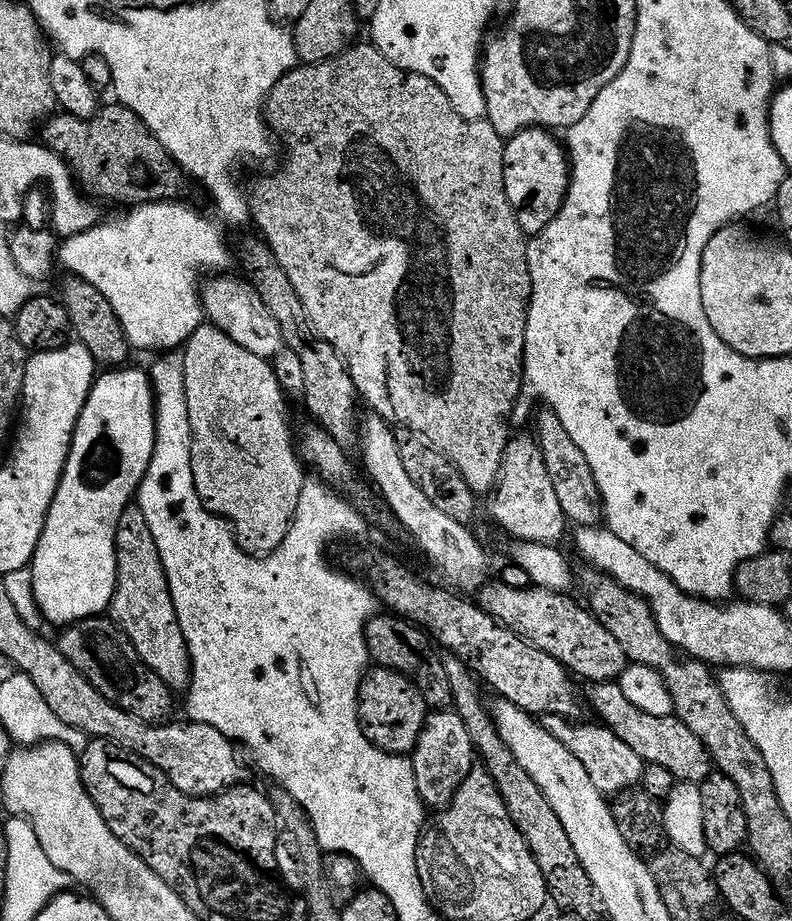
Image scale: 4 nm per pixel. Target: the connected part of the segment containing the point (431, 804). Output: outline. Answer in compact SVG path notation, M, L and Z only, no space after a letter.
M434 708L425 715L424 725L418 734L418 742L412 747L410 759L414 770L414 786L418 786L423 804L432 810L439 810L449 804L462 778L466 778L466 774L474 767L470 733L455 708Z

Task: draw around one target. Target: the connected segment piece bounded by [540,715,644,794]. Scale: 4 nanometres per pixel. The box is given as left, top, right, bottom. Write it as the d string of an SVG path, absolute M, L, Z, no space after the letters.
M563 716L541 717L541 724L550 730L559 741L578 758L590 780L600 792L605 794L619 794L628 787L633 787L641 776L643 761L626 742L622 742L613 731L598 722L569 722Z

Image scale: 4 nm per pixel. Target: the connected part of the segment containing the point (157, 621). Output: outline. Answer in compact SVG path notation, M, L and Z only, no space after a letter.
M129 506L122 510L116 527L116 581L112 601L106 609L107 615L130 638L134 650L138 650L143 662L166 686L173 690L187 689L188 680L192 677L192 663L188 657L186 638L182 638L182 626L176 621L174 602L170 598L170 586L166 582L166 570L162 566L162 558L158 554L158 546L154 544L154 534L150 534L150 526L146 522L146 514L139 506Z

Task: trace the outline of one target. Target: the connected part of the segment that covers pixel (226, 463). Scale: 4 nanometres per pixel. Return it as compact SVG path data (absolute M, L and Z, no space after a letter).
M202 322L182 345L186 414L190 414L190 470L194 474L194 490L206 506L227 520L236 535L236 543L254 556L273 552L286 538L298 506L298 494L306 479L297 445L292 444L288 416L284 413L286 393L274 378L271 363L258 354L238 346L234 338L222 334L214 325Z

